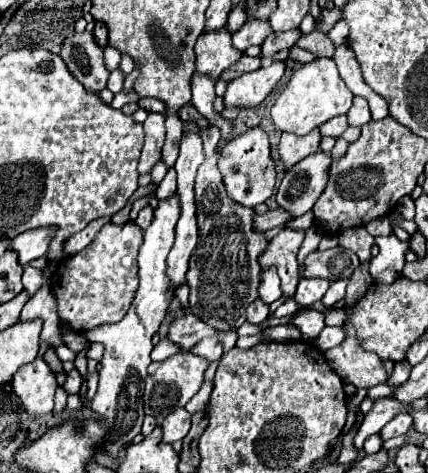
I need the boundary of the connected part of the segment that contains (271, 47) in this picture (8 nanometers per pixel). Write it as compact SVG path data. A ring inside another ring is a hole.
M300 29L284 31L284 33L270 33L262 43L262 57L272 57L274 53L282 49L290 49L296 45L296 41L302 37Z

